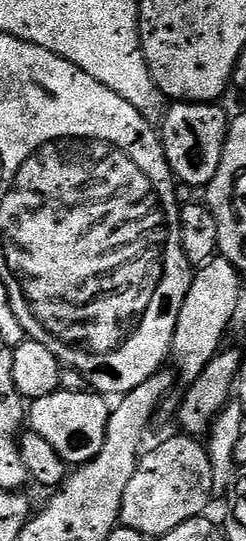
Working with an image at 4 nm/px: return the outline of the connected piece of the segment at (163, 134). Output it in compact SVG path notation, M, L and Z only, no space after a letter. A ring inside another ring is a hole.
M172 102L167 105L163 120L159 121L158 131L160 142L164 145L164 157L173 177L181 185L189 184L192 188L207 189L214 174L218 174L218 166L222 166L222 150L230 116L229 113L224 113L220 106L216 102Z

